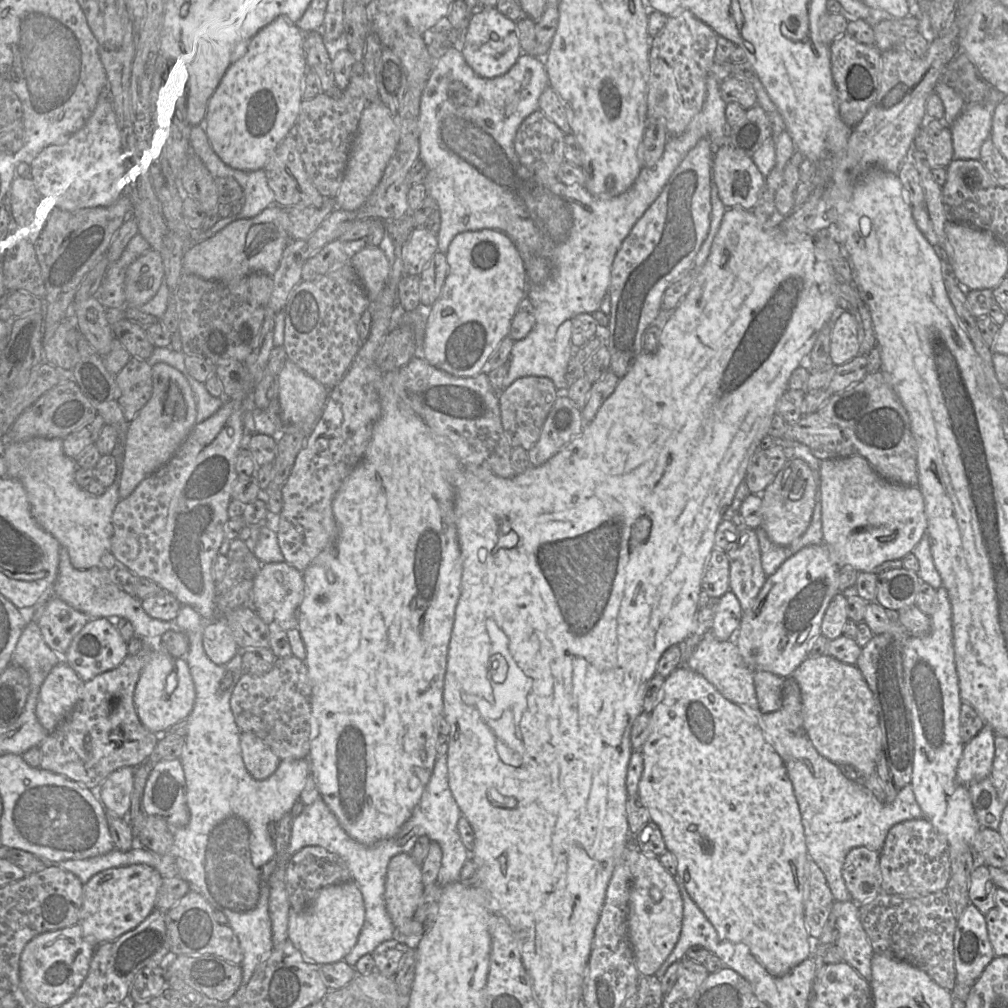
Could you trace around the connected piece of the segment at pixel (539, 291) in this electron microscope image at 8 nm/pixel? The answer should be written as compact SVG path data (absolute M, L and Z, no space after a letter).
M457 47L445 49L443 54L435 59L422 92L418 127L420 159L428 170L424 183L428 195L436 200L441 216L441 226L437 233L438 252L446 253L453 238L462 232L493 229L503 232L511 239L523 260L530 256L543 257L548 259L554 268L545 283L532 285L528 281L526 297L534 308L535 325L525 338L514 341L508 373L502 382L504 389L519 378L541 376L553 382L558 394L566 392L567 367L573 348L579 348L573 347L571 343L571 319L582 313L592 314L599 311L604 296L608 294L612 264L622 242L657 199L688 152L702 138L711 141L713 155L715 150L725 144L727 104L720 94L722 81L708 74L706 97L701 110L681 134L668 137L661 158L652 167L641 167L636 181L627 192L618 196L595 196L577 184L568 186L560 182L542 181L520 163L516 154L514 140L517 130L531 113L539 109L539 97L549 86L543 58L522 53L505 74L495 78L478 76L466 63Z

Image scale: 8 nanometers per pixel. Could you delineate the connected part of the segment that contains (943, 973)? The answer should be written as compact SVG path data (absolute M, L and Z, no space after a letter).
M944 890L919 897L903 897L880 892L874 899L859 904L859 918L874 953L907 962L924 971L939 986L949 991L954 988L957 982L954 962L954 933L957 919L953 915Z

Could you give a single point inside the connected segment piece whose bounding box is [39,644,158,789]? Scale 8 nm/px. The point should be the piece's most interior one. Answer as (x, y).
(103, 733)

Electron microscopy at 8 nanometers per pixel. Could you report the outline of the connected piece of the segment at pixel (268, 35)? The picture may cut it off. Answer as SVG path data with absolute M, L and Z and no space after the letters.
M278 17L222 75L208 100L204 127L214 151L227 164L248 171L264 169L277 145L292 132L307 72L304 37L296 22Z

